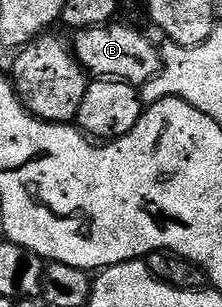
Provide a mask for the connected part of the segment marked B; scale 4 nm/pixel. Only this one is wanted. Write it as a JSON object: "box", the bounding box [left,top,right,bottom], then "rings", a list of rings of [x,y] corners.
{"box":[74,25,162,87],"rings":[[[96,25],[92,29],[77,29],[74,52],[76,62],[84,68],[85,73],[96,79],[125,81],[127,85],[143,87],[147,81],[153,81],[160,75],[162,53],[140,29],[132,25]]]}

